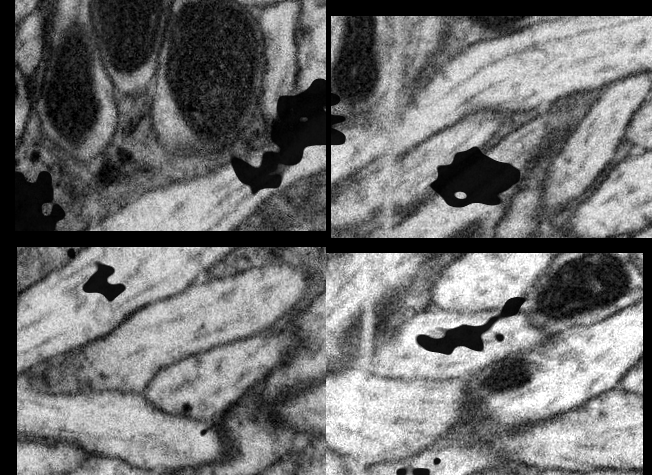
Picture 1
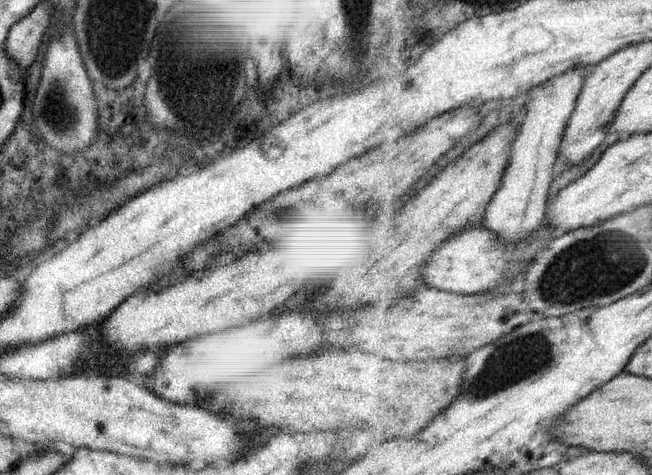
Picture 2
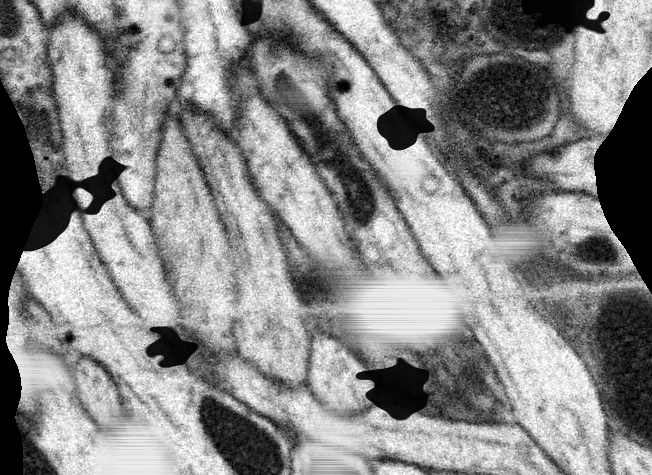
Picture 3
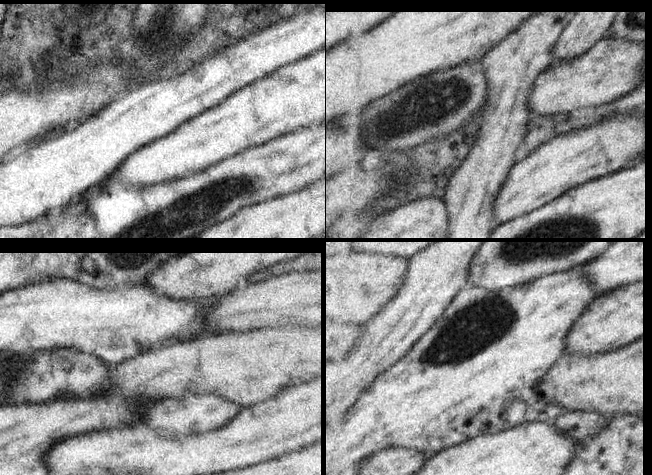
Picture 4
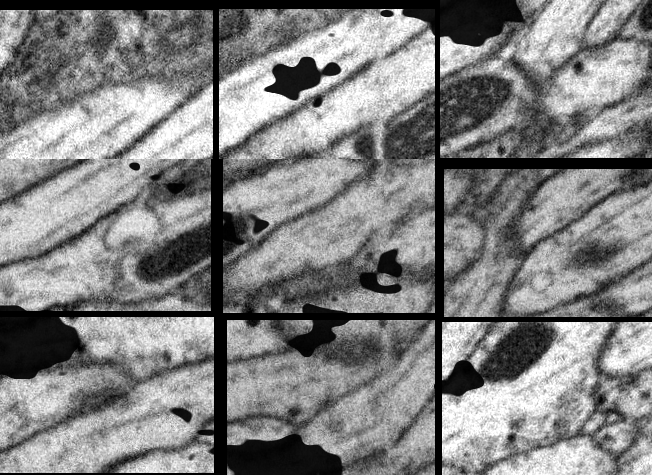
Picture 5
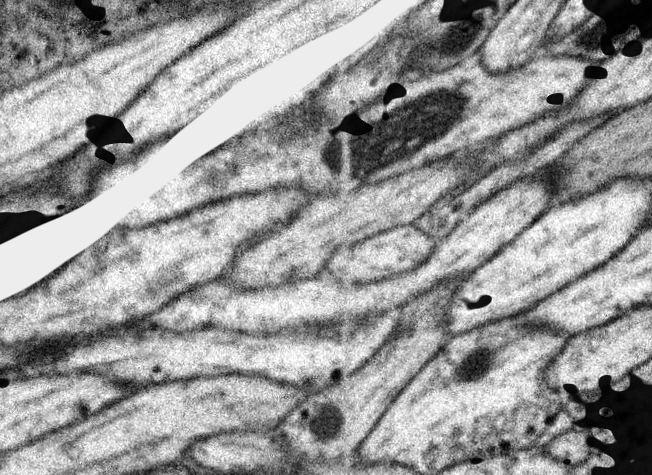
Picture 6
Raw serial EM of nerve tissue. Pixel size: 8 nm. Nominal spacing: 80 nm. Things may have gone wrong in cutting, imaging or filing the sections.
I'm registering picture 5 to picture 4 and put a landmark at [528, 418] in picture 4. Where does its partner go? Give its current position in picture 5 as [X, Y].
[578, 432]

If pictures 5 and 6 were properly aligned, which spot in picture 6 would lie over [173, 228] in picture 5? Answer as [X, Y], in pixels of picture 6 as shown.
[150, 259]

